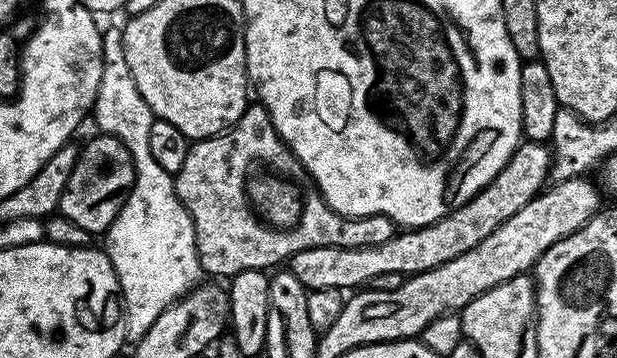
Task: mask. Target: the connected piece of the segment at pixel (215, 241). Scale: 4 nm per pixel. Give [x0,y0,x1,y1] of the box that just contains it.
[174,102,397,278]

